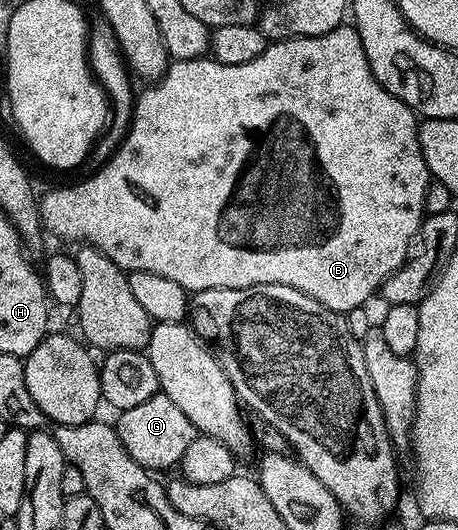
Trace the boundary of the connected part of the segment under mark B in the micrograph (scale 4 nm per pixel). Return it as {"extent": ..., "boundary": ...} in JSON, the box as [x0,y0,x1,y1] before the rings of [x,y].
{"extent":[38,23,433,315],"boundary":[[[344,23],[338,25],[333,31],[316,37],[284,37],[272,40],[268,44],[266,51],[261,55],[257,55],[257,59],[253,59],[253,63],[230,65],[229,63],[214,60],[207,55],[197,59],[171,61],[167,70],[163,72],[162,77],[158,81],[148,84],[146,88],[147,90],[140,97],[138,94],[134,98],[133,116],[129,122],[127,135],[116,149],[115,154],[103,165],[98,166],[94,170],[95,174],[92,177],[87,177],[84,181],[77,182],[76,185],[63,185],[60,189],[55,189],[52,193],[45,194],[44,197],[42,194],[41,200],[38,202],[39,214],[42,217],[42,226],[50,236],[52,233],[53,236],[60,237],[63,241],[79,241],[75,243],[92,245],[97,251],[101,251],[109,259],[113,259],[113,263],[117,263],[117,267],[121,267],[127,273],[153,271],[153,275],[162,275],[165,279],[173,279],[173,283],[177,283],[177,287],[186,289],[188,294],[191,295],[201,291],[209,291],[210,289],[244,289],[254,285],[284,285],[285,287],[293,287],[297,291],[317,299],[317,303],[321,303],[327,309],[333,310],[334,313],[344,315],[354,309],[364,308],[368,304],[366,301],[374,293],[376,296],[382,290],[385,279],[389,279],[389,275],[396,273],[407,262],[411,246],[414,245],[415,238],[419,235],[419,228],[423,226],[425,191],[431,186],[433,178],[431,172],[427,169],[425,155],[421,155],[417,114],[408,105],[401,103],[401,99],[389,95],[389,91],[385,91],[385,87],[381,87],[381,83],[377,83],[377,79],[369,67],[369,59],[365,59],[365,47],[361,43],[361,35],[355,29],[354,24]]]}

